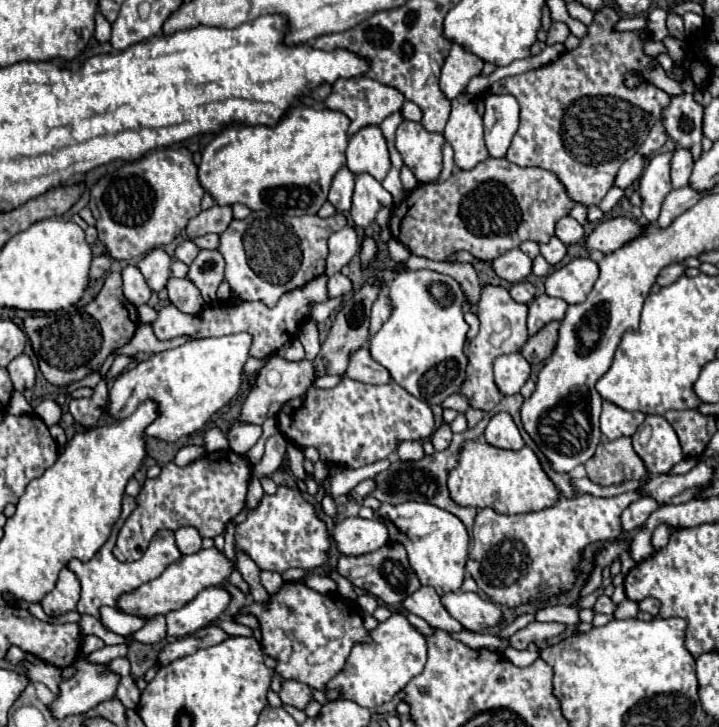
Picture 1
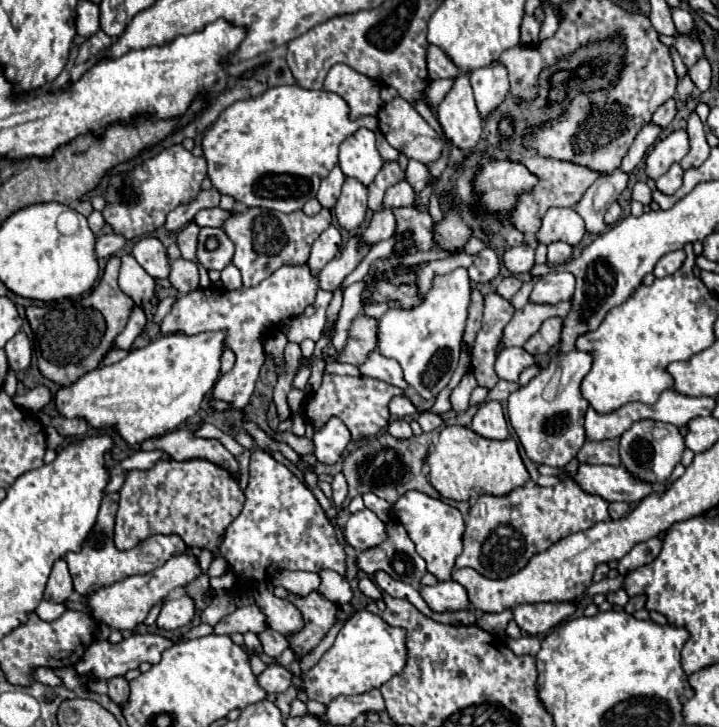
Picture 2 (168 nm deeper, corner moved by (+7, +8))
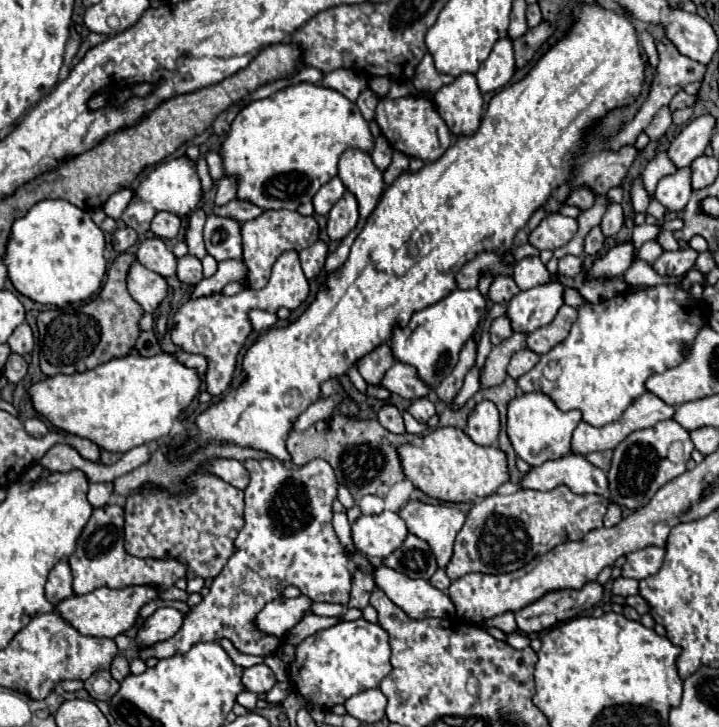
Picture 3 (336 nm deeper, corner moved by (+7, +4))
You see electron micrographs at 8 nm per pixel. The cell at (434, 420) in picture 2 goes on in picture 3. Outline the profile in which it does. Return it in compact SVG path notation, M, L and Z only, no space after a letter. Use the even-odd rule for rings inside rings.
M415 399L407 411L409 411L419 423L427 423L427 419L435 415L435 407L433 407L433 403L431 403L429 399Z

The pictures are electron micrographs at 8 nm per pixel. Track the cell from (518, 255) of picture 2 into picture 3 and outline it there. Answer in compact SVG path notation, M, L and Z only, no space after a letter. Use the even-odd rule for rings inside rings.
M525 257L515 265L513 279L519 285L519 289L531 289L537 285L545 285L549 281L557 281L557 275L551 277L551 273L539 257Z

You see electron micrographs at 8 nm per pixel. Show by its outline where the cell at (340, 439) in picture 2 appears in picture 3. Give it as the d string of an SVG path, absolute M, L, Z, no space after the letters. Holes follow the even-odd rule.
M277 459L245 461L251 483L245 489L245 527L235 539L237 551L213 579L203 601L183 615L183 627L167 641L139 651L141 659L165 659L187 653L199 641L229 639L239 653L271 655L283 645L281 637L265 635L257 629L257 613L283 589L293 585L313 601L347 605L351 591L351 563L333 533L331 503L337 499L337 479L333 467L323 459L313 459L301 467L283 465Z

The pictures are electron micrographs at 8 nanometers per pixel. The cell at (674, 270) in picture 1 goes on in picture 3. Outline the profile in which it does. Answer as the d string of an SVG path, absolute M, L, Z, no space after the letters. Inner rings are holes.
M685 249L685 251L665 251L651 267L659 275L669 275L669 277L679 277L685 271L689 271L699 257L699 251L695 249Z

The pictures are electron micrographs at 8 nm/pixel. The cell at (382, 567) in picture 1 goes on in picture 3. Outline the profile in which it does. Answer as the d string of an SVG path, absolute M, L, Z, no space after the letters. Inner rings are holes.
M409 535L391 557L383 559L383 563L413 579L429 579L439 569L429 543L417 535Z

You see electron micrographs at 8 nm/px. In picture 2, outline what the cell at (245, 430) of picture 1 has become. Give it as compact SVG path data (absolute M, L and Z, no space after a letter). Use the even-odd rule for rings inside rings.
M355 233L349 237L347 247L343 249L343 255L339 259L333 259L321 269L321 273L313 275L309 273L309 265L295 265L295 267L281 267L277 269L271 277L261 281L257 287L241 287L237 291L227 291L223 287L207 287L207 289L197 289L189 295L181 295L171 311L165 315L161 321L161 333L185 333L185 335L197 335L201 331L227 331L225 347L231 349L237 355L235 367L223 375L223 381L217 381L213 387L213 397L229 403L235 411L245 409L249 403L255 383L259 379L259 371L265 363L265 353L263 353L263 341L265 337L273 335L283 327L285 319L295 319L299 317L309 305L313 305L315 295L319 289L335 291L341 281L365 259L369 253L371 245L359 245L363 235Z

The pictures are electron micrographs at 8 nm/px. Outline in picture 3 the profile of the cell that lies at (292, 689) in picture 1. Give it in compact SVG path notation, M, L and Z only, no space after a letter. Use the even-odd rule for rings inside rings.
M255 665L255 667L243 669L241 683L243 683L245 689L261 695L261 693L271 691L271 687L273 687L277 681L275 681L273 671L271 671L267 665Z

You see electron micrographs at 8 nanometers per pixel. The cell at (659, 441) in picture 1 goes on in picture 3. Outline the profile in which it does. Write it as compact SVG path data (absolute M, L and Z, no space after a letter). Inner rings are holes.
M673 419L661 421L655 427L633 431L627 439L623 439L615 449L613 449L613 461L607 473L609 481L609 491L611 491L611 501L617 503L619 507L625 507L629 511L635 511L651 501L651 497L657 493L659 487L669 483L671 479L679 477L685 473L685 463L671 463L669 461L669 447L673 441L683 443L683 457L685 461L691 459L693 453L693 443L689 439L689 431L685 431L679 423Z

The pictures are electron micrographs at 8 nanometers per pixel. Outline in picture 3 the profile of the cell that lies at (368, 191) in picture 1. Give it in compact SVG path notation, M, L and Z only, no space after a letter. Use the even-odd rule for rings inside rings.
M345 193L329 211L327 219L327 235L333 241L343 239L359 221L359 205L351 193Z

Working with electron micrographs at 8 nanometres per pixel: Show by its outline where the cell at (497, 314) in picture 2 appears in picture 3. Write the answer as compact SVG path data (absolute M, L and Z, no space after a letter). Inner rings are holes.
M499 317L493 321L491 325L491 341L505 341L513 335L513 329L511 329L511 323L507 317Z

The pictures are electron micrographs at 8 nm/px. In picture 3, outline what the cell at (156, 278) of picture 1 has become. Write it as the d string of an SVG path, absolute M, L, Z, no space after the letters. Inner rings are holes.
M159 237L145 239L137 249L137 261L145 265L147 269L163 275L173 277L177 271L177 259L175 255L165 247L165 243Z

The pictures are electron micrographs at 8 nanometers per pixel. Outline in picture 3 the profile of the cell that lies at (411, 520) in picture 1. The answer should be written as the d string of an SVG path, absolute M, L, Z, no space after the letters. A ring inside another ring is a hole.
M409 501L399 511L399 517L407 523L409 533L425 539L431 545L439 567L445 569L453 555L455 535L465 523L465 513L453 506Z

